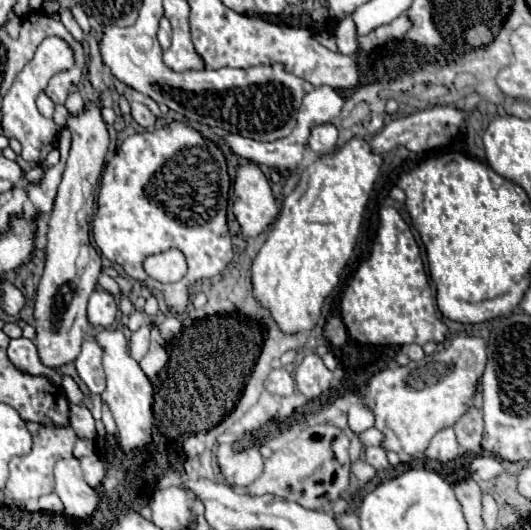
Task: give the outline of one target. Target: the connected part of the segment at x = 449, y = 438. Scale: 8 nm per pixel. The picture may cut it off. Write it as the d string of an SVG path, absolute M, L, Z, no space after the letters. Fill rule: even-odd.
M452 427L438 431L426 449L426 457L438 459L438 461L450 461L458 457L458 453L460 453L460 445L456 441L456 433Z

